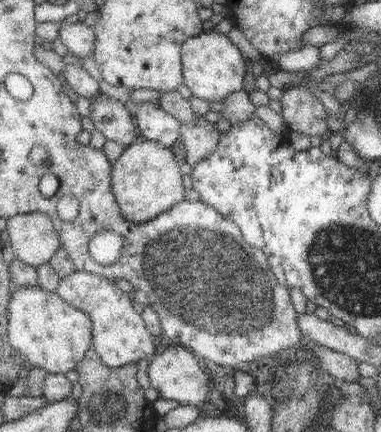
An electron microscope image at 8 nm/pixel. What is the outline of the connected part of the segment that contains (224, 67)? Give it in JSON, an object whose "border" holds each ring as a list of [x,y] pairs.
{"border":[[[211,30],[188,38],[181,47],[181,62],[184,84],[191,89],[194,96],[200,99],[222,102],[230,94],[245,87],[246,61],[228,35]]]}

